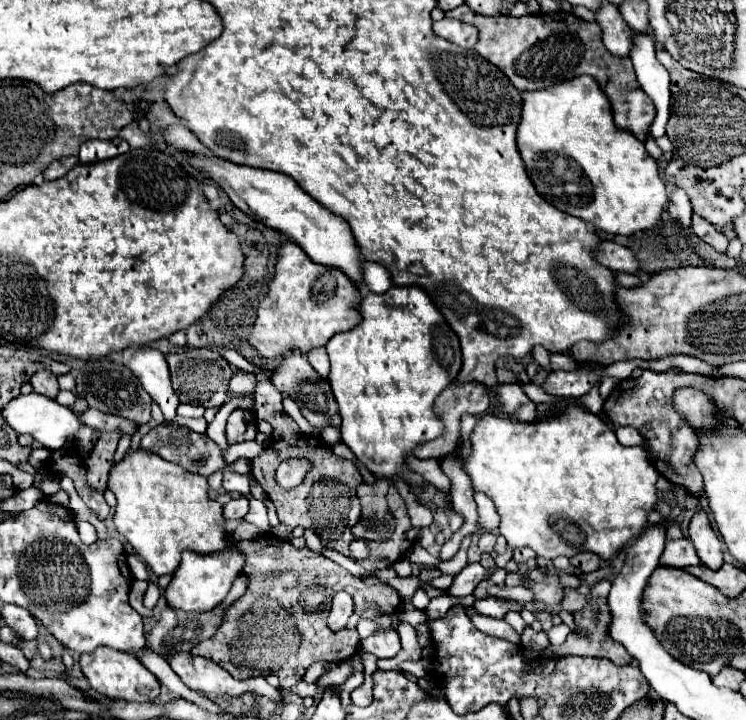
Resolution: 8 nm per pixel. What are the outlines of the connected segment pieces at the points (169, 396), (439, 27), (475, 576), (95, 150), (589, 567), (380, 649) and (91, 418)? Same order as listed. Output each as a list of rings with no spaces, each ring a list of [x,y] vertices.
[[[130,346],[122,350],[122,364],[134,372],[142,388],[160,404],[164,418],[172,420],[176,416],[178,398],[170,388],[170,374],[164,354],[154,348]]]
[[[450,18],[434,22],[434,34],[452,42],[452,44],[458,44],[466,50],[472,50],[480,38],[478,28],[464,24],[464,22],[458,22],[458,20],[450,20]]]
[[[468,564],[460,574],[454,576],[454,584],[446,590],[446,596],[470,596],[478,582],[486,580],[488,572],[480,564]]]
[[[114,138],[114,140],[90,140],[82,144],[80,148],[80,162],[98,162],[106,158],[114,158],[118,154],[124,154],[128,150],[128,142]]]
[[[582,554],[582,556],[574,556],[570,558],[574,568],[580,568],[582,572],[594,572],[600,568],[600,560],[598,556],[590,556],[590,554]]]
[[[388,628],[388,630],[378,632],[376,636],[362,640],[362,646],[366,652],[372,652],[378,658],[394,658],[400,650],[400,638],[396,630]]]
[[[86,408],[84,412],[78,414],[80,420],[86,424],[86,426],[92,426],[94,430],[98,432],[104,432],[104,430],[122,430],[122,432],[134,432],[136,430],[136,424],[128,422],[128,420],[122,420],[120,416],[112,416],[112,414],[104,414],[96,408]]]

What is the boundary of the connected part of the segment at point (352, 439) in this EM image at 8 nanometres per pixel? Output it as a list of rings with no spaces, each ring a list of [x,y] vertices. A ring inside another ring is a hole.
[[[392,286],[384,294],[368,292],[358,304],[358,310],[362,314],[362,322],[348,332],[334,334],[326,344],[330,356],[328,380],[342,416],[342,442],[376,478],[400,478],[408,484],[410,492],[420,494],[426,490],[428,482],[408,466],[406,458],[416,446],[440,438],[446,432],[444,422],[434,412],[434,400],[460,372],[462,356],[458,338],[454,338],[450,328],[446,328],[442,314],[434,308],[430,296],[426,296],[422,288]]]

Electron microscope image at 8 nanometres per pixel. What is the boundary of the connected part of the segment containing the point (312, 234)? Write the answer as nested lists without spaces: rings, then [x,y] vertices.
[[[192,156],[190,164],[202,172],[206,172],[218,186],[224,190],[234,190],[250,208],[252,216],[256,216],[266,226],[284,232],[292,242],[296,242],[312,262],[326,264],[336,270],[342,270],[350,280],[354,280],[356,286],[364,282],[362,276],[362,256],[358,250],[358,244],[354,240],[354,234],[350,232],[348,222],[332,214],[322,204],[314,202],[302,188],[290,180],[288,176],[280,172],[270,170],[258,170],[258,168],[238,168],[238,164],[226,164],[226,160],[218,158],[206,158],[206,156]]]

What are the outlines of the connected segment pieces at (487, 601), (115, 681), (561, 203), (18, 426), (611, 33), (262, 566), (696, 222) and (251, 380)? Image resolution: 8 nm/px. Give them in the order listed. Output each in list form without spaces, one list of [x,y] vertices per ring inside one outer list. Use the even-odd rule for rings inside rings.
[[[484,598],[474,602],[474,610],[484,616],[494,616],[496,619],[503,619],[508,610],[520,612],[523,606],[514,600],[502,600],[498,598]]]
[[[96,648],[90,654],[80,656],[80,668],[90,684],[92,690],[96,690],[100,696],[110,700],[124,700],[124,702],[152,702],[160,694],[160,686],[156,676],[142,666],[142,662],[128,654],[114,648]]]
[[[578,76],[550,90],[524,92],[518,150],[536,190],[558,210],[624,236],[660,222],[668,194],[658,166],[636,136],[614,128],[610,102],[592,76]]]
[[[36,392],[26,394],[26,396],[22,394],[14,400],[10,400],[10,404],[6,404],[2,408],[2,414],[10,428],[14,428],[18,434],[34,436],[34,440],[40,442],[48,450],[62,450],[66,444],[72,444],[82,426],[82,422],[70,408],[66,408],[66,406],[58,404],[56,400],[50,400],[42,394],[36,394]]]
[[[602,4],[602,8],[596,12],[596,22],[602,28],[602,42],[604,42],[606,50],[616,58],[630,56],[634,32],[622,20],[618,6]]]
[[[272,532],[262,534],[266,536],[234,544],[234,548],[246,558],[242,572],[248,576],[248,588],[226,610],[218,626],[220,630],[190,650],[192,656],[206,656],[214,660],[238,680],[266,676],[280,670],[286,674],[286,680],[290,680],[298,666],[292,666],[294,662],[288,658],[298,658],[298,662],[342,662],[352,658],[360,650],[356,622],[360,620],[360,612],[368,606],[378,606],[382,614],[392,614],[398,610],[402,602],[400,594],[378,578],[358,580],[322,554],[316,554],[308,548],[294,548],[290,542],[270,536]],[[336,590],[350,590],[354,598],[354,616],[340,632],[332,632],[326,626],[326,612]]]
[[[692,214],[692,230],[696,232],[698,238],[702,238],[706,244],[714,246],[716,250],[720,250],[720,252],[726,250],[728,238],[726,238],[722,232],[718,232],[718,230],[716,230],[708,220],[704,220],[702,216]]]
[[[238,372],[238,376],[234,376],[234,380],[230,380],[230,390],[234,394],[252,394],[256,384],[258,384],[258,380],[254,374]]]

